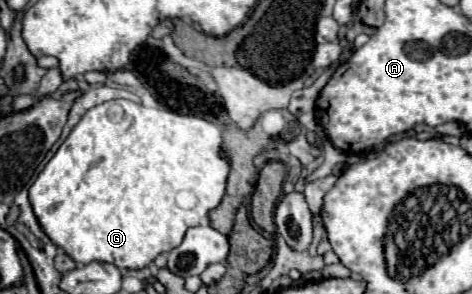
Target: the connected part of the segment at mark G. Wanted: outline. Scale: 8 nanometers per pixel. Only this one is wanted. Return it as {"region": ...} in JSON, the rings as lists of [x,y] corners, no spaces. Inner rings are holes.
{"region":[[[115,99],[83,115],[29,187],[29,201],[45,235],[75,263],[107,261],[119,269],[143,269],[157,255],[175,249],[189,227],[207,221],[207,213],[225,195],[227,175],[229,161],[221,155],[221,129],[215,123]]]}

